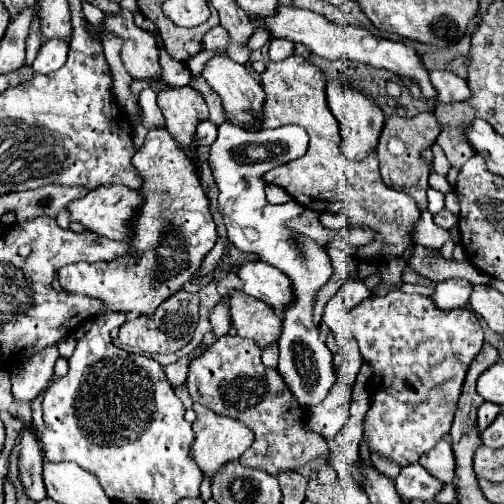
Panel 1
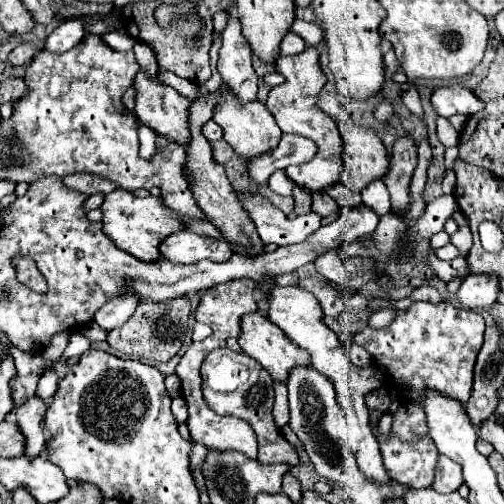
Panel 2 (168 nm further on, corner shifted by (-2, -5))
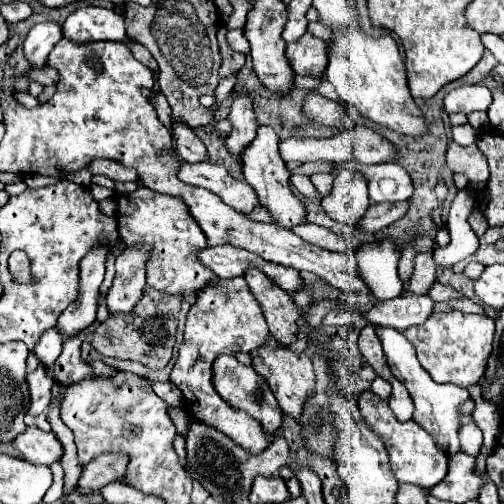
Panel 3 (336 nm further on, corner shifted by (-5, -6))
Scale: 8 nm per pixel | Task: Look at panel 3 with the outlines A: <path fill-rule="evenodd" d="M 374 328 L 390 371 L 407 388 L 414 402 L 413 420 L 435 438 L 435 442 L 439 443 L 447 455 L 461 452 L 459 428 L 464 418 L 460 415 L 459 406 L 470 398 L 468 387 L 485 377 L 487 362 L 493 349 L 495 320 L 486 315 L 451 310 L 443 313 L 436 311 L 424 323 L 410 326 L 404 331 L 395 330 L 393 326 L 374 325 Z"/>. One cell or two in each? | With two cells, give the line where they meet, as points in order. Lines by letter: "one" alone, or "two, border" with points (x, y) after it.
A: two, border (403, 331), (414, 348), (419, 364), (436, 381), (456, 383), (467, 388)

